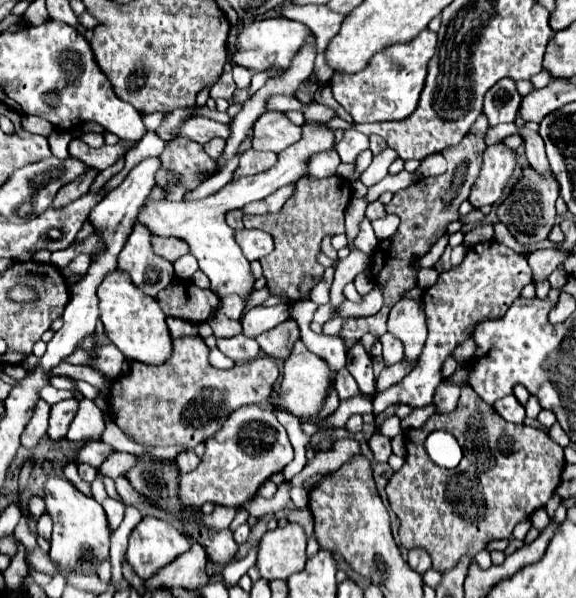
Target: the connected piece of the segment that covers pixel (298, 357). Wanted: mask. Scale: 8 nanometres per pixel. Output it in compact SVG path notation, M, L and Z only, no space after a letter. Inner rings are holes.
M295 341L291 355L287 357L287 363L283 365L283 381L281 381L281 391L275 395L275 405L295 417L307 417L313 415L321 409L321 403L325 401L329 389L329 367L323 359L307 351L303 341Z

